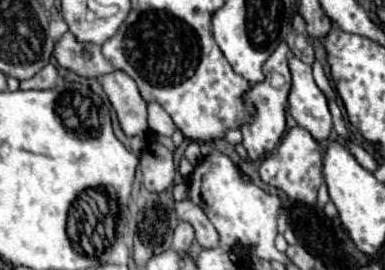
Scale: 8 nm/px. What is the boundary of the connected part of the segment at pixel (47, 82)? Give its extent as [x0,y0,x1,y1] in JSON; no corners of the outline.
[21,65,57,89]

